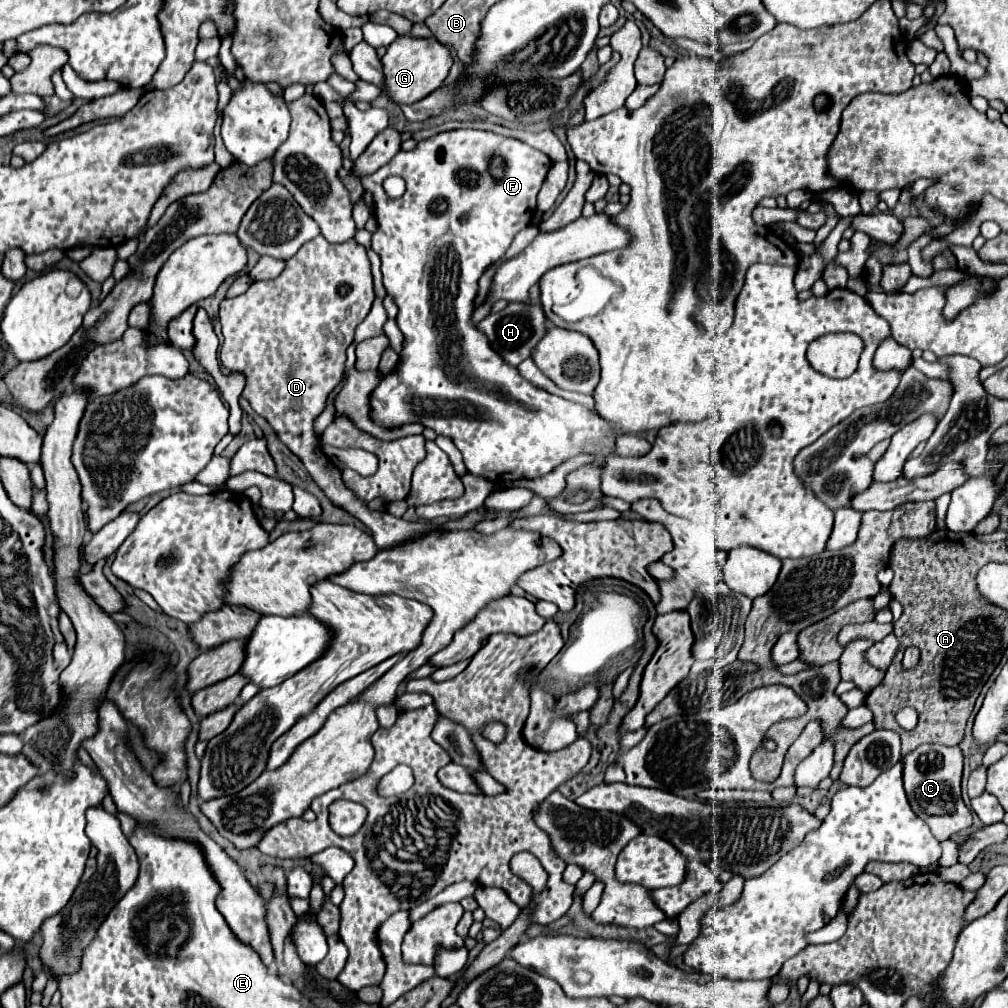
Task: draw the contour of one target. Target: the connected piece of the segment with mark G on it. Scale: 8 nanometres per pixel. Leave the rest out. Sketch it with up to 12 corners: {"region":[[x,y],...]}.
{"region":[[398,36],[380,58],[384,94],[414,104],[452,66],[436,38]]}

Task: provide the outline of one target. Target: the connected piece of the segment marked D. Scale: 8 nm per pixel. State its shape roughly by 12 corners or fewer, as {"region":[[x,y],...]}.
{"region":[[316,236],[222,300],[220,360],[378,550],[474,530],[370,510],[312,422],[374,290],[366,248]]}

